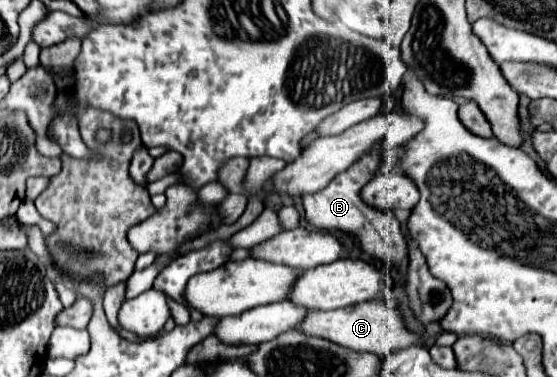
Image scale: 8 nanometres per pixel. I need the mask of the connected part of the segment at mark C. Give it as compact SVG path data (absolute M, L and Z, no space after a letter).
M368 300L368 302L360 302L354 306L336 308L328 312L308 312L308 318L300 322L298 332L312 334L316 338L328 338L338 346L348 346L350 350L356 352L372 352L378 356L400 350L404 346L412 346L418 340L416 334L406 330L400 312L382 300Z

